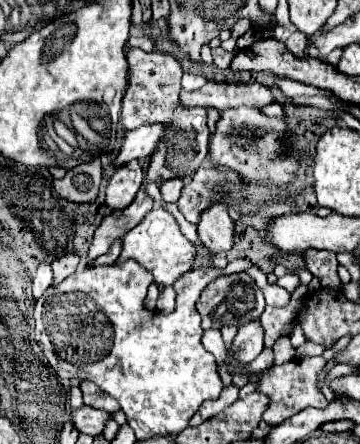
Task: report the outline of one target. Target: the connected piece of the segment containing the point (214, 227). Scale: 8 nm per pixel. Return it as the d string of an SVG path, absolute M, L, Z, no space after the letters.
M222 202L212 204L204 210L198 222L198 236L202 244L210 250L210 254L226 252L232 248L234 222L228 214L228 206Z

